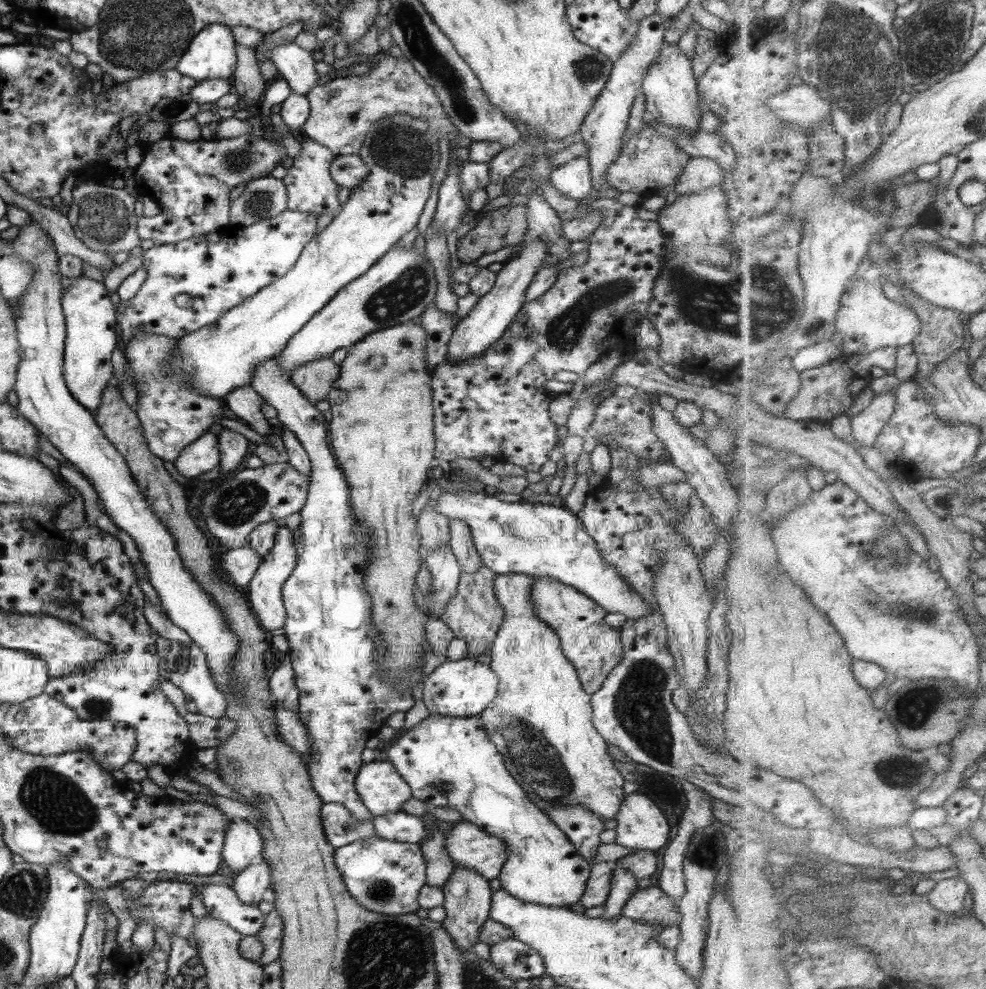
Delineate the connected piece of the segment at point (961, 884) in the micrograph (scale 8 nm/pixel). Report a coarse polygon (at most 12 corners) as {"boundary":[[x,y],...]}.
{"boundary":[[942,879],[929,894],[944,912],[960,914],[970,883]]}

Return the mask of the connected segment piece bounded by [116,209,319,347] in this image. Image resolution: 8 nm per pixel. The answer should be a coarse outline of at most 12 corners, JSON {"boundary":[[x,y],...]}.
{"boundary":[[318,217],[250,226],[145,250],[121,300],[120,345],[178,339],[282,278]]}

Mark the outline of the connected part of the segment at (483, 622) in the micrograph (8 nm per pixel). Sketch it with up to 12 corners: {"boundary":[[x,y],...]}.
{"boundary":[[461,572],[440,619],[467,642],[471,658],[489,652],[504,608],[496,572]]}

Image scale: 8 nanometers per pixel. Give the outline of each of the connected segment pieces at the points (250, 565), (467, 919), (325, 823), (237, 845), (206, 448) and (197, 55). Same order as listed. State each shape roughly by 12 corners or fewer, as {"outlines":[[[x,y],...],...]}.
{"outlines":[[[246,544],[217,557],[230,584],[246,589],[263,561]],[[456,867],[443,884],[443,927],[472,950],[490,914],[489,880]],[[323,803],[324,836],[336,848],[376,837],[372,819]],[[249,821],[226,830],[222,858],[238,874],[262,861],[265,844]],[[208,432],[186,446],[174,466],[188,482],[216,468],[221,450]],[[209,24],[174,70],[197,82],[232,80],[229,26]]]}

